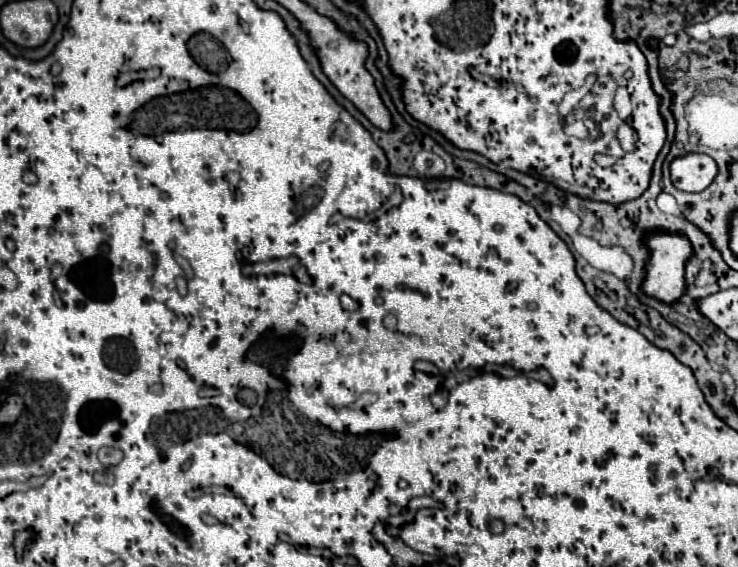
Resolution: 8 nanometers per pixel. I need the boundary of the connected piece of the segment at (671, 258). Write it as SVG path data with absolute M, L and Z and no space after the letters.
M652 231L646 234L644 240L646 248L648 248L648 258L644 264L644 282L642 282L642 292L646 296L652 296L668 306L680 302L680 298L686 294L686 278L684 278L684 270L686 270L686 262L692 258L694 248L692 242L680 234L680 232L663 232Z

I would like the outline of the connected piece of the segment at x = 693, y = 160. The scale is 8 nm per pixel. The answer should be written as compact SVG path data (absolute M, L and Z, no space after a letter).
M684 154L670 162L670 180L678 190L702 192L718 174L716 162L706 154Z

